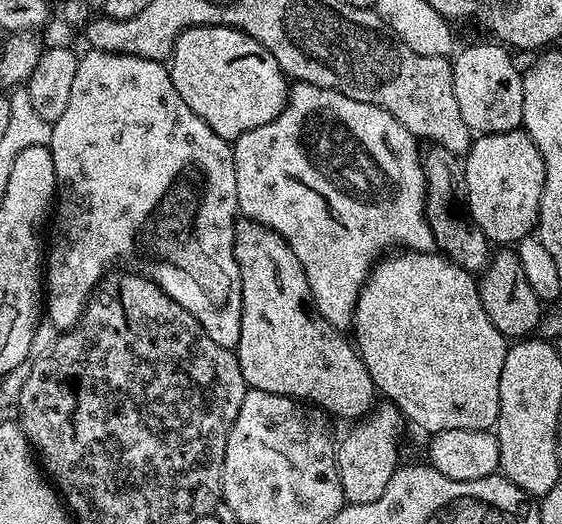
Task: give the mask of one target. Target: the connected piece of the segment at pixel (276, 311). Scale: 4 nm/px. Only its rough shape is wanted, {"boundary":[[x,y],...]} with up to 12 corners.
{"boundary":[[236,221],[249,389],[356,422],[372,379],[277,232]]}

